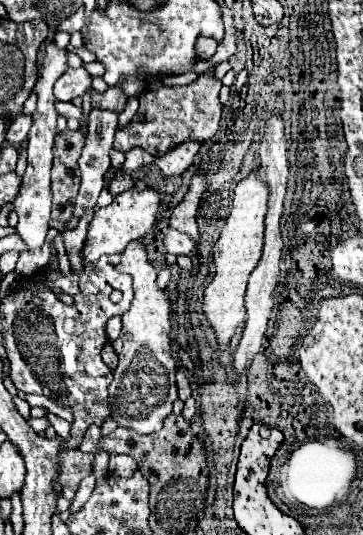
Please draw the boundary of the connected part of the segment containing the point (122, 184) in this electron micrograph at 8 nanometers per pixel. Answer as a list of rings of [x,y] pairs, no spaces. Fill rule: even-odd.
[[[119,170],[119,172],[115,174],[115,178],[111,180],[111,184],[109,184],[109,192],[111,192],[111,196],[117,196],[117,194],[133,188],[133,184],[135,184],[133,178],[131,178],[129,174],[125,174],[125,172]]]

